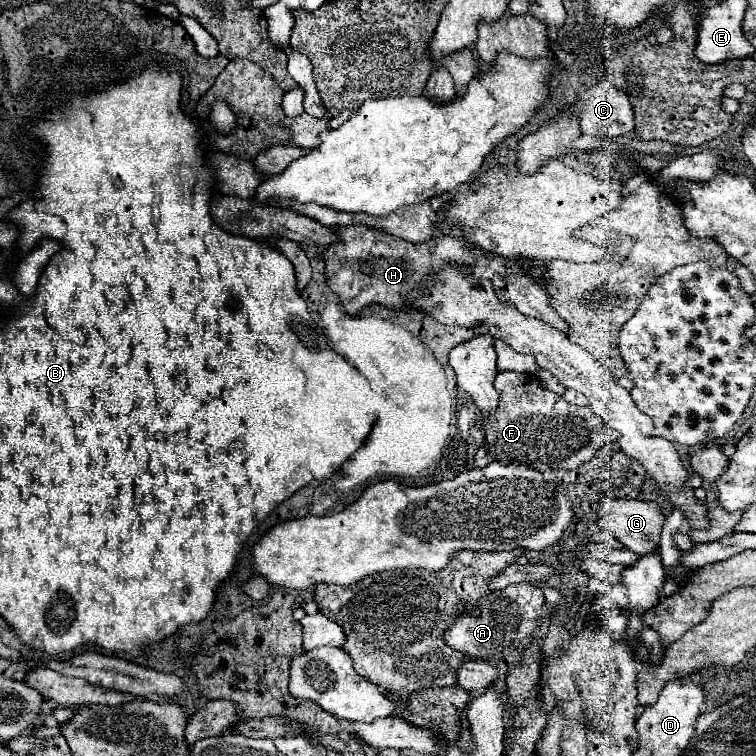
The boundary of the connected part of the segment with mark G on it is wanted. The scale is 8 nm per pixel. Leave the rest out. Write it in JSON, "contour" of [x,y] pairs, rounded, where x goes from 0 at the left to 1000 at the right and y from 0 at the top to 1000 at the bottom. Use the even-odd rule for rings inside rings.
{"contour":[[[807,660],[804,663],[804,676],[799,676],[794,671],[794,694],[799,700],[804,700],[817,716],[823,716],[823,721],[844,734],[854,734],[860,729],[865,729],[870,724],[870,713],[873,713],[873,702],[876,702],[876,692],[881,687],[881,681],[873,676],[870,665],[862,663],[841,663],[841,660]]]}

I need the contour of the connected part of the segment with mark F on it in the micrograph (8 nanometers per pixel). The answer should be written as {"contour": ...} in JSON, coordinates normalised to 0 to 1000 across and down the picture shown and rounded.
{"contour":[[[664,491],[656,496],[653,512],[661,520],[661,538],[638,554],[640,591],[653,610],[685,610],[709,623],[757,620],[783,607],[794,591],[817,581],[817,570],[783,546],[780,538],[754,536],[746,525],[717,515],[706,496]]]}

